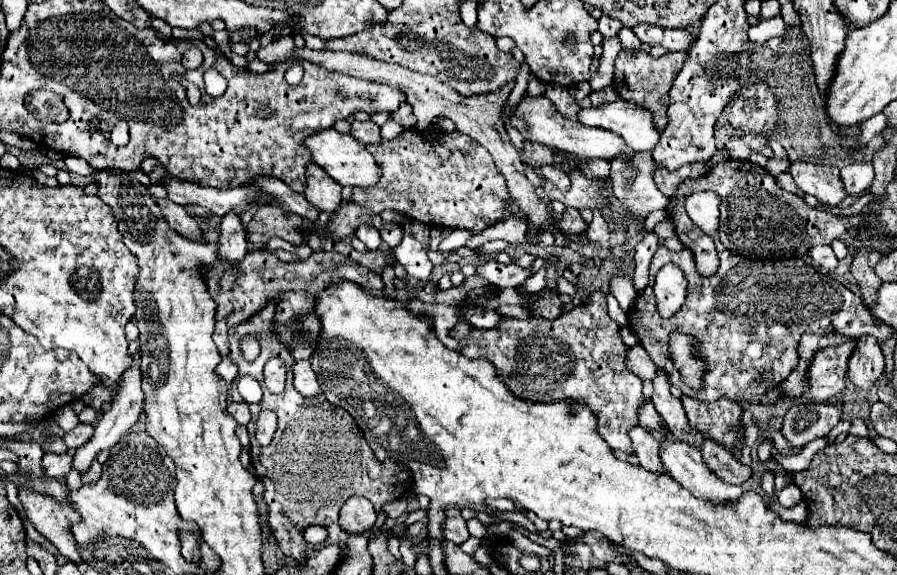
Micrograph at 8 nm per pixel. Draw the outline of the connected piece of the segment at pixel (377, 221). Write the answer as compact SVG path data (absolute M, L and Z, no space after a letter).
M373 216L373 218L371 218L371 224L379 230L383 242L385 242L389 248L395 248L395 246L401 242L401 238L403 238L403 228L401 228L401 224L397 224L397 222L383 222L379 216Z

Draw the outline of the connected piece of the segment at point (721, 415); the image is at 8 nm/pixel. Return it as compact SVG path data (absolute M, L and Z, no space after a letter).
M681 396L681 404L687 412L689 424L695 424L695 428L699 428L707 438L711 438L731 450L731 444L735 444L735 436L737 436L737 432L733 432L733 428L741 422L741 406L735 400L719 398L717 402L701 402L693 396Z

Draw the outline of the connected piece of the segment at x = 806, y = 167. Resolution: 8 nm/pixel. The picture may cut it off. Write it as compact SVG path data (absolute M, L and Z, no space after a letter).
M793 162L789 174L805 194L815 196L817 200L829 206L839 206L841 200L845 198L845 188L839 178L839 168L835 166Z

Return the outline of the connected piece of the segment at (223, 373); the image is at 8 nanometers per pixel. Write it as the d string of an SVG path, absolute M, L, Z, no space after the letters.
M227 356L227 358L223 358L221 364L217 366L217 374L219 374L225 382L233 382L233 380L237 378L239 370L237 370L237 364Z

